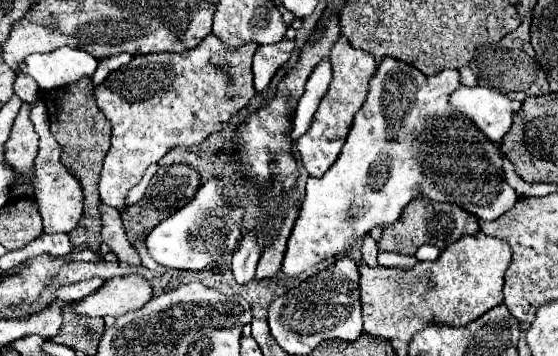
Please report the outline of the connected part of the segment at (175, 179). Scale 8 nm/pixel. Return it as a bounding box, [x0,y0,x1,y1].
[122,164,200,244]

